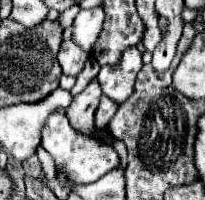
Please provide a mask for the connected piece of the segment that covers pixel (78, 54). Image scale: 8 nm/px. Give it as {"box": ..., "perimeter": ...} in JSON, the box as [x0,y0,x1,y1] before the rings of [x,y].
{"box":[58,40,88,76],"perimeter":[[[64,40],[62,42],[60,54],[58,54],[58,62],[62,66],[62,74],[78,76],[80,70],[84,68],[86,60],[88,60],[88,54],[74,40]]]}

